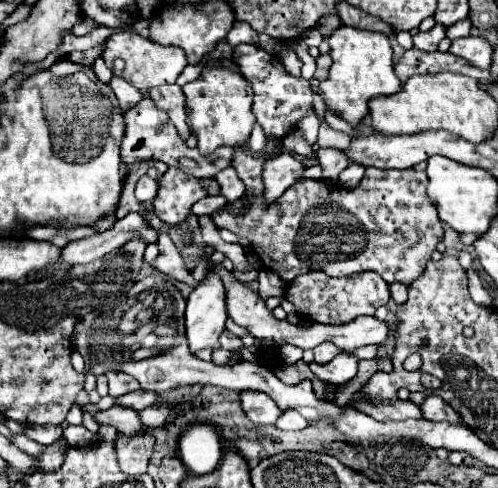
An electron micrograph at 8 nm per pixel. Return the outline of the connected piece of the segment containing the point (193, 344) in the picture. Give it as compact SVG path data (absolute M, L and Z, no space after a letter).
M212 274L208 276L210 278L202 280L188 296L186 338L192 354L204 348L214 348L228 318L222 282Z

